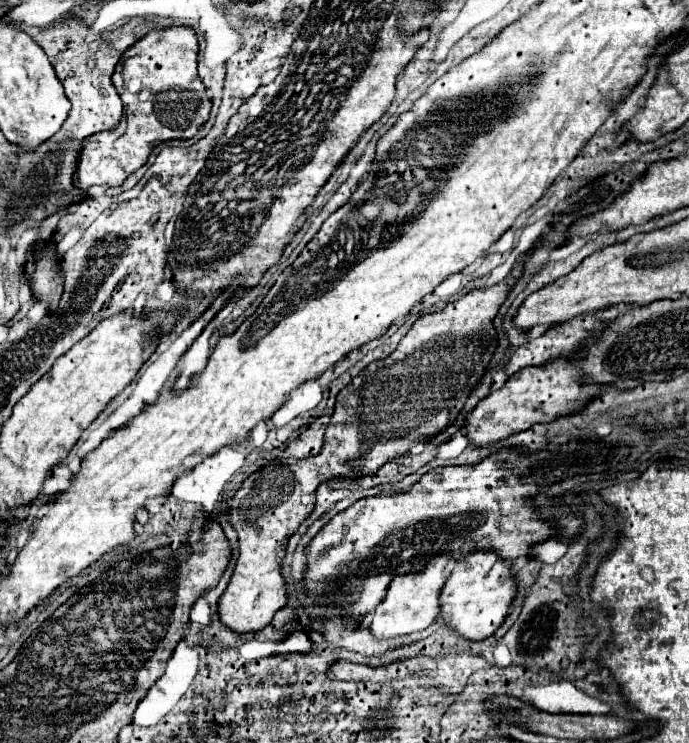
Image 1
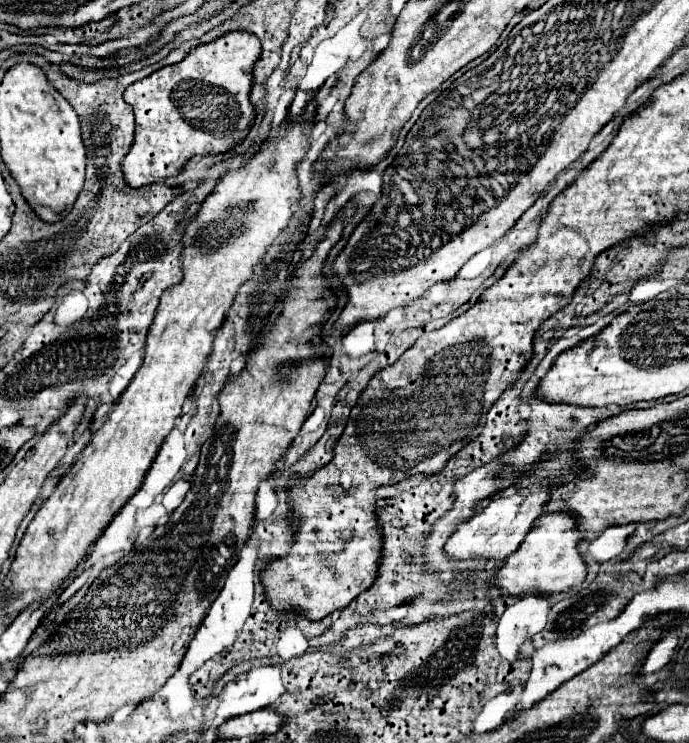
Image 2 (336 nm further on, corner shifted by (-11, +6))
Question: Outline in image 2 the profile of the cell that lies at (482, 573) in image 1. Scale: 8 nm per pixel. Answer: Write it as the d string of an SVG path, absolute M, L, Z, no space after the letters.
M549 513L535 519L535 525L519 545L519 549L505 559L505 565L497 571L495 583L503 595L521 595L525 591L537 593L561 593L569 587L577 587L585 581L587 565L577 551L577 543L583 533L577 531L575 517L569 513Z

